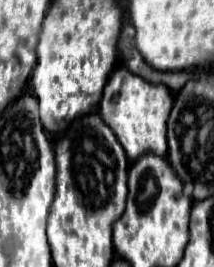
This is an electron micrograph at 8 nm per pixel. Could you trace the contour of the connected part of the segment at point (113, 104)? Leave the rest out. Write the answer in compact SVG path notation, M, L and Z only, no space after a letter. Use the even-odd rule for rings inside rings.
M118 67L112 71L104 87L100 117L122 143L126 157L134 161L138 159L138 155L142 155L142 151L158 151L158 155L166 155L166 119L170 115L170 109L172 93L166 85L146 83L142 77L130 73L124 67Z

